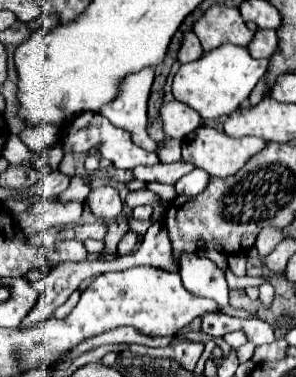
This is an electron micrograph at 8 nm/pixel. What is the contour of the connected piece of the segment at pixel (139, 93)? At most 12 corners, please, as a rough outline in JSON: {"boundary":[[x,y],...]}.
{"boundary":[[152,69],[130,75],[100,113],[157,154],[146,133]]}

